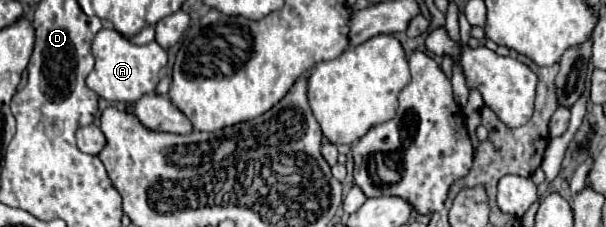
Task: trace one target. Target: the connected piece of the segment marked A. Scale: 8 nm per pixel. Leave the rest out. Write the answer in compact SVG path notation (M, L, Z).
M99 30L93 40L95 68L87 76L87 86L101 98L109 102L133 104L143 94L153 94L161 80L161 70L167 64L167 52L157 44L149 42L145 46L135 46L123 38L117 30Z

